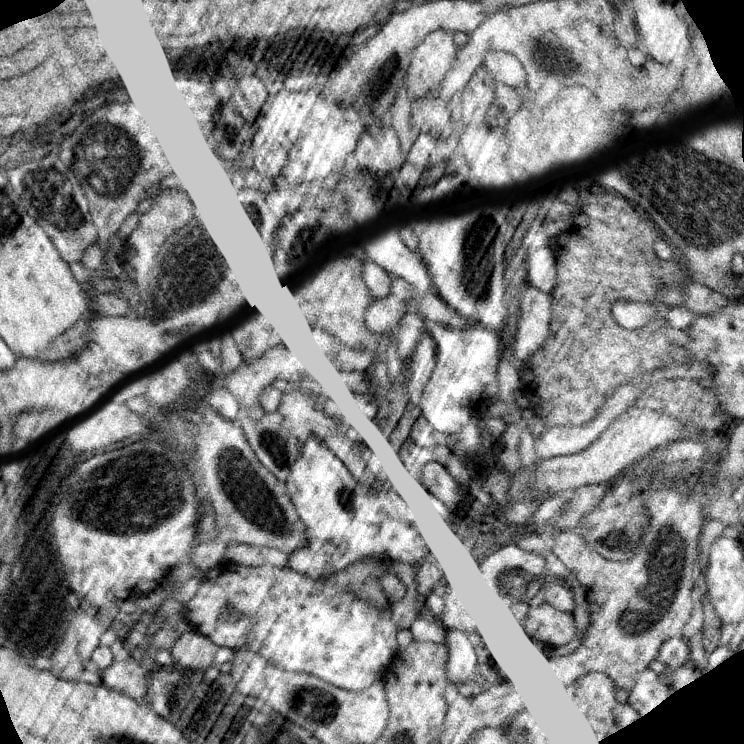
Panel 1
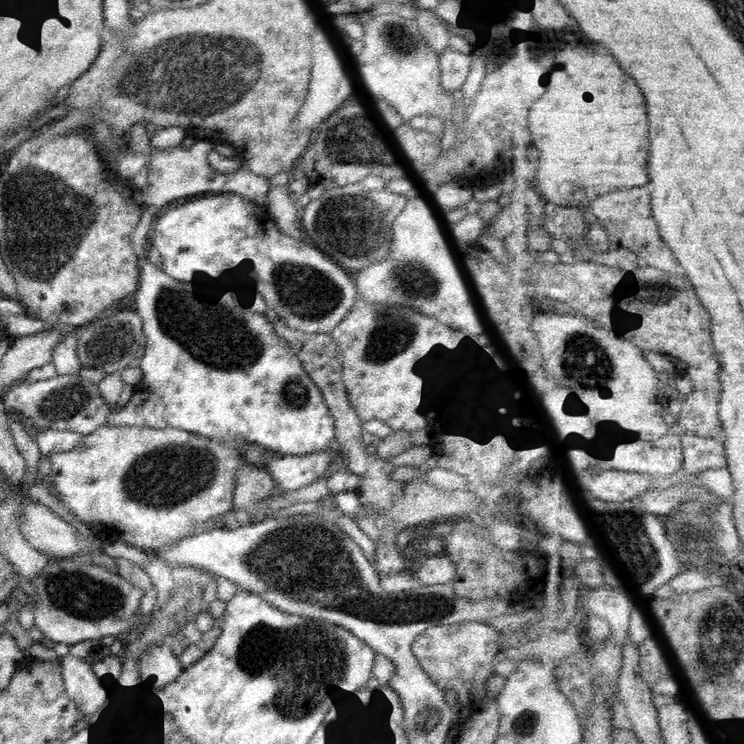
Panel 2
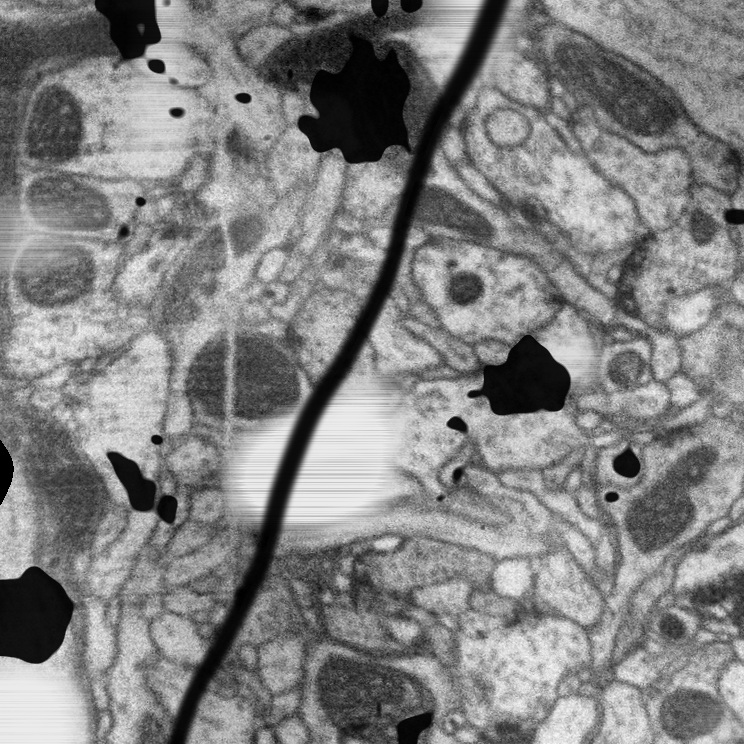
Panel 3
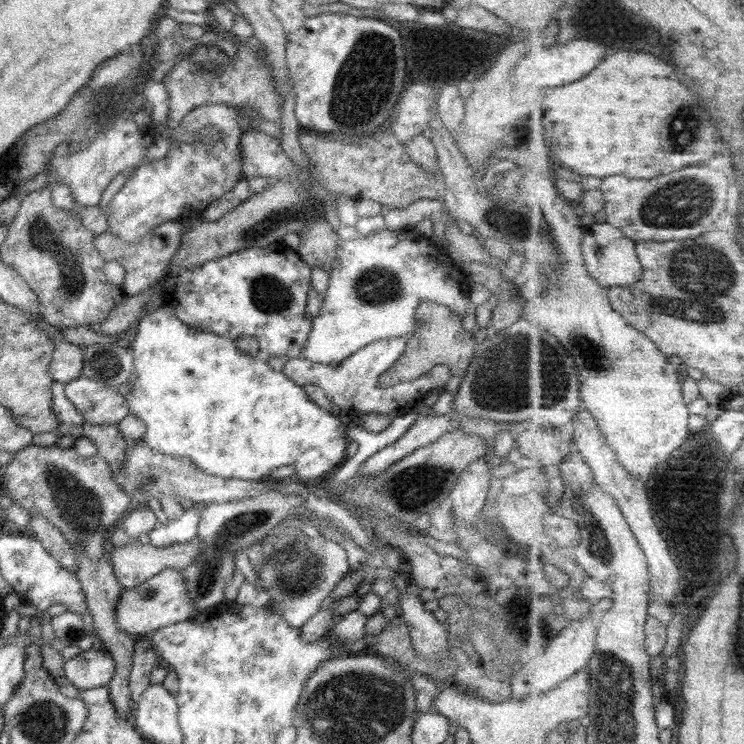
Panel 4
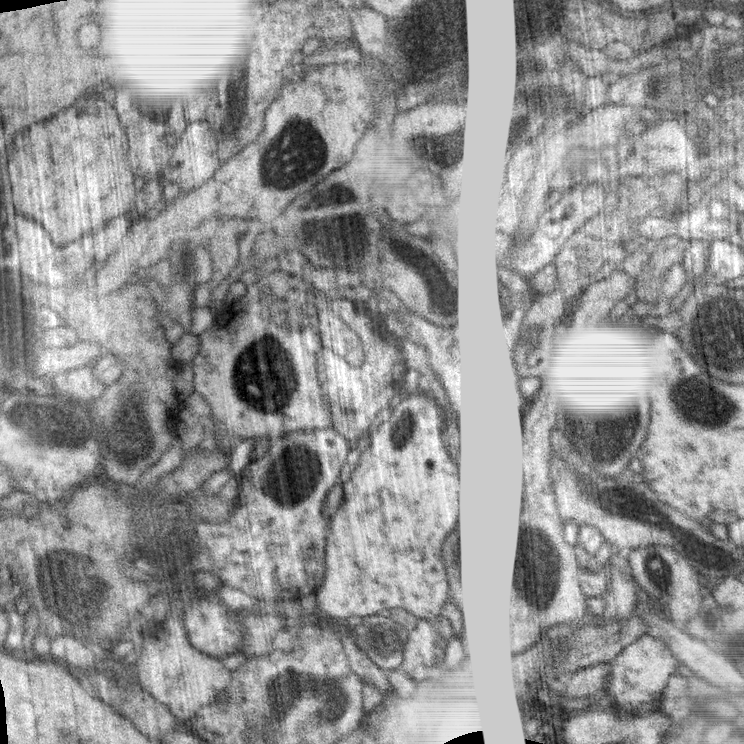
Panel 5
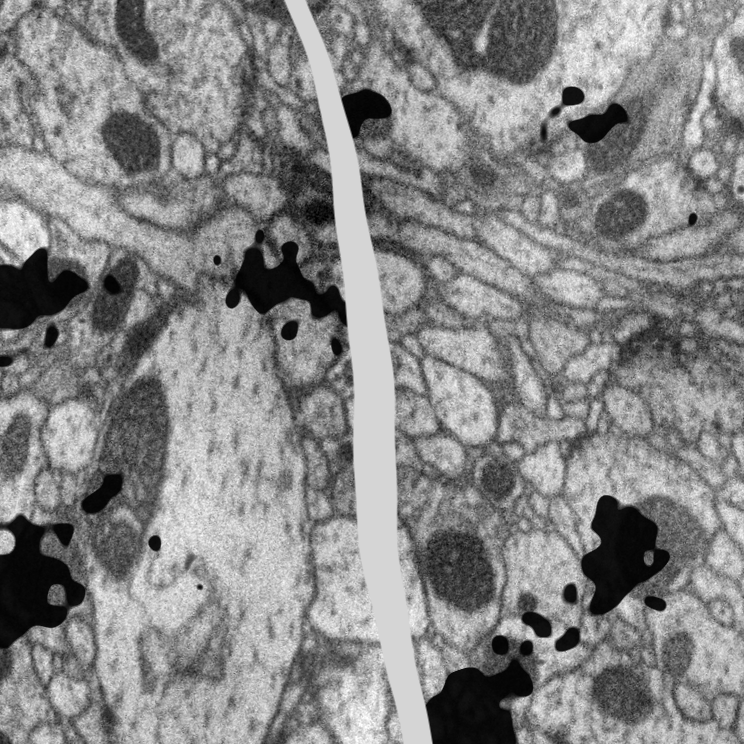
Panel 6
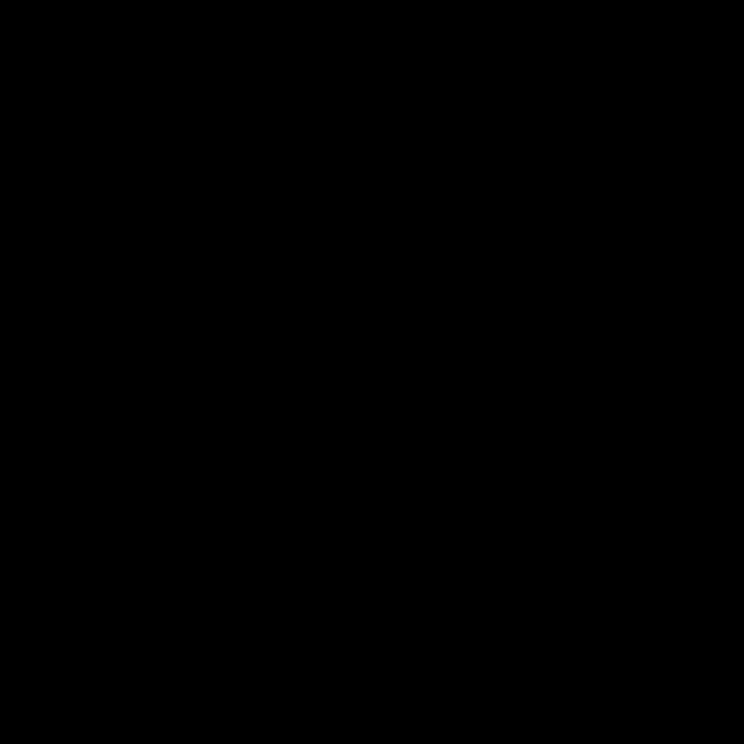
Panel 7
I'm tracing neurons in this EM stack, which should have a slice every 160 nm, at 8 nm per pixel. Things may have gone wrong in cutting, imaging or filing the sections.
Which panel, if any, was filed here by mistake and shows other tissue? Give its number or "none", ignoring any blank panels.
6

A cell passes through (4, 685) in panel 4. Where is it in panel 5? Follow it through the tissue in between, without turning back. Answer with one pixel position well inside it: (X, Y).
(702, 660)

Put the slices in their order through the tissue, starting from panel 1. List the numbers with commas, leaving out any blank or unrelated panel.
1, 3, 4, 5, 2

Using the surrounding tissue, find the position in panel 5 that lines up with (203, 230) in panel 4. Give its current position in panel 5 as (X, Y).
(238, 561)

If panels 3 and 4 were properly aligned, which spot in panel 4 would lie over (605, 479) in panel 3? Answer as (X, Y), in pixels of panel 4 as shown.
(130, 482)

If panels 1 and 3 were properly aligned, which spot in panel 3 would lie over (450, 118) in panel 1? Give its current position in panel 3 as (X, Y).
(179, 548)

